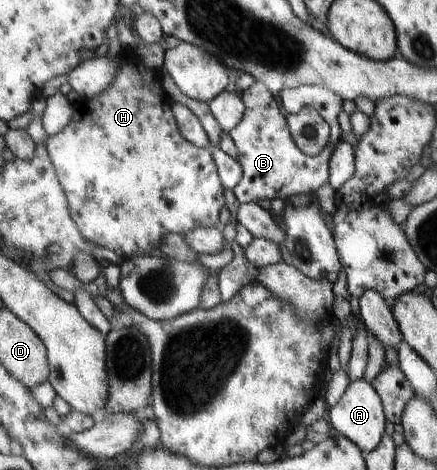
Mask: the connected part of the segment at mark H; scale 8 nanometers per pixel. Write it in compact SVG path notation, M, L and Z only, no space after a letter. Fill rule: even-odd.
M130 48L119 59L115 77L107 89L94 98L79 99L73 105L71 121L63 131L48 136L44 146L80 234L94 245L129 259L131 255L150 254L167 234L184 237L199 226L220 227L219 214L225 206L225 197L209 149L189 143L180 134L163 91L160 72L145 66Z

